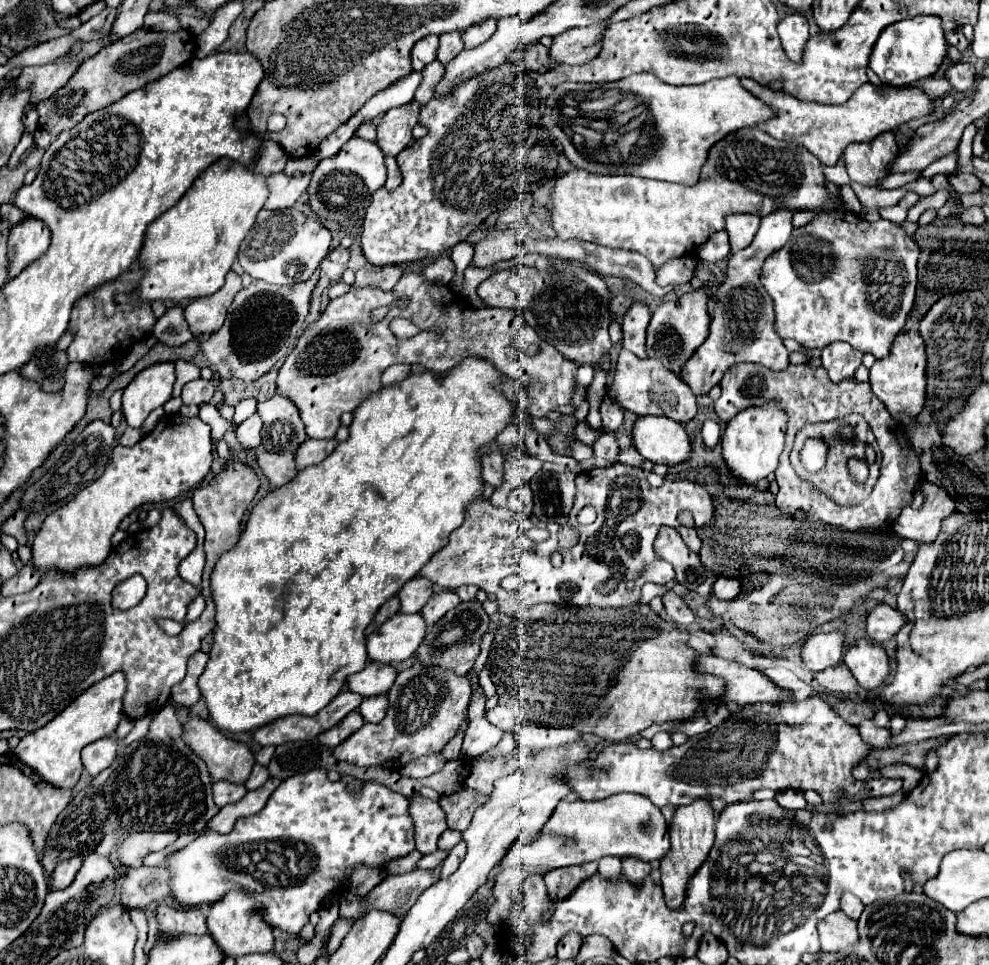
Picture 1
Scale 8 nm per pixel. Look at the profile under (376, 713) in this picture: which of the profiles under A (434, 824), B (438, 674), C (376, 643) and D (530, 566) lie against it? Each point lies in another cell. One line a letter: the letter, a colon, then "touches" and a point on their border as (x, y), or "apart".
A: apart
B: touches (384, 715)
C: apart
D: apart

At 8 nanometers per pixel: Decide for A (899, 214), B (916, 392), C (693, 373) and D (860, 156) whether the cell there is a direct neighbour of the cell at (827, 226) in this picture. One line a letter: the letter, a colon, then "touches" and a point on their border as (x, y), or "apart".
A: touches (891, 221)
B: touches (892, 345)
C: touches (768, 291)
D: apart

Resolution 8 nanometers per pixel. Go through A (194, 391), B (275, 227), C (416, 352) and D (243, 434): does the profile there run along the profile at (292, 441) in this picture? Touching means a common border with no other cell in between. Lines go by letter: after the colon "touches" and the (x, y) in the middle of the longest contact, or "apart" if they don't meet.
A: apart
B: apart
C: touches (298, 410)
D: touches (261, 428)

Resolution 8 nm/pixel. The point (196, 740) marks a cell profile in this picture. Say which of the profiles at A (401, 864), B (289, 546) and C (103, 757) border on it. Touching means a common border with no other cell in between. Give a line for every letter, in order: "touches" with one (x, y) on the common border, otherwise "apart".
A: apart
B: touches (220, 729)
C: apart

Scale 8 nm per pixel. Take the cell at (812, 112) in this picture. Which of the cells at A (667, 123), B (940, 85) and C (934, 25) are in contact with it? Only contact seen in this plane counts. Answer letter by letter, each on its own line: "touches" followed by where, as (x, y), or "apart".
A: touches (761, 100)
B: touches (925, 91)
C: touches (899, 87)

